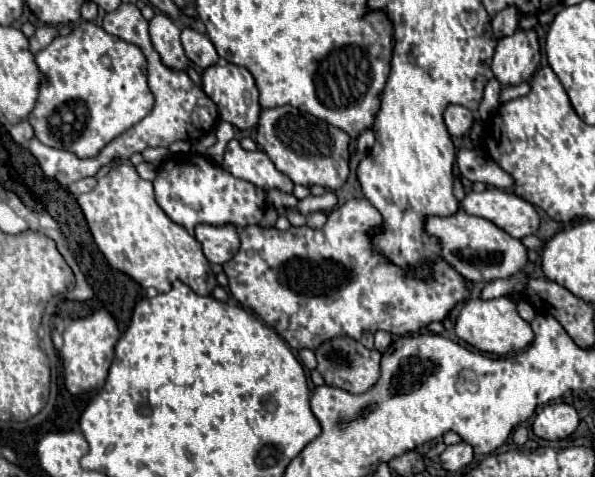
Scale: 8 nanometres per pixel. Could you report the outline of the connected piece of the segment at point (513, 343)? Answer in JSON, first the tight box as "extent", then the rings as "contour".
{"extent":[455,297,533,355],"contour":[[[507,297],[481,301],[481,299],[469,299],[455,323],[455,333],[461,341],[473,345],[479,351],[495,353],[495,355],[509,355],[513,351],[525,349],[533,341],[533,329],[527,321],[523,321],[517,313],[517,307]]]}

